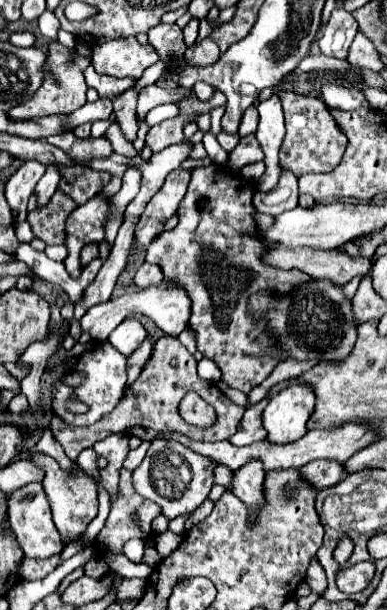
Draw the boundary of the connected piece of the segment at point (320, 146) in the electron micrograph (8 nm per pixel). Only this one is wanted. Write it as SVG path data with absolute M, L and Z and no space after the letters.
M291 91L281 95L283 113L285 113L285 139L279 149L281 165L293 171L297 177L303 173L327 173L337 167L347 147L347 137L335 125L335 119L327 111L327 105L319 97L305 97Z

